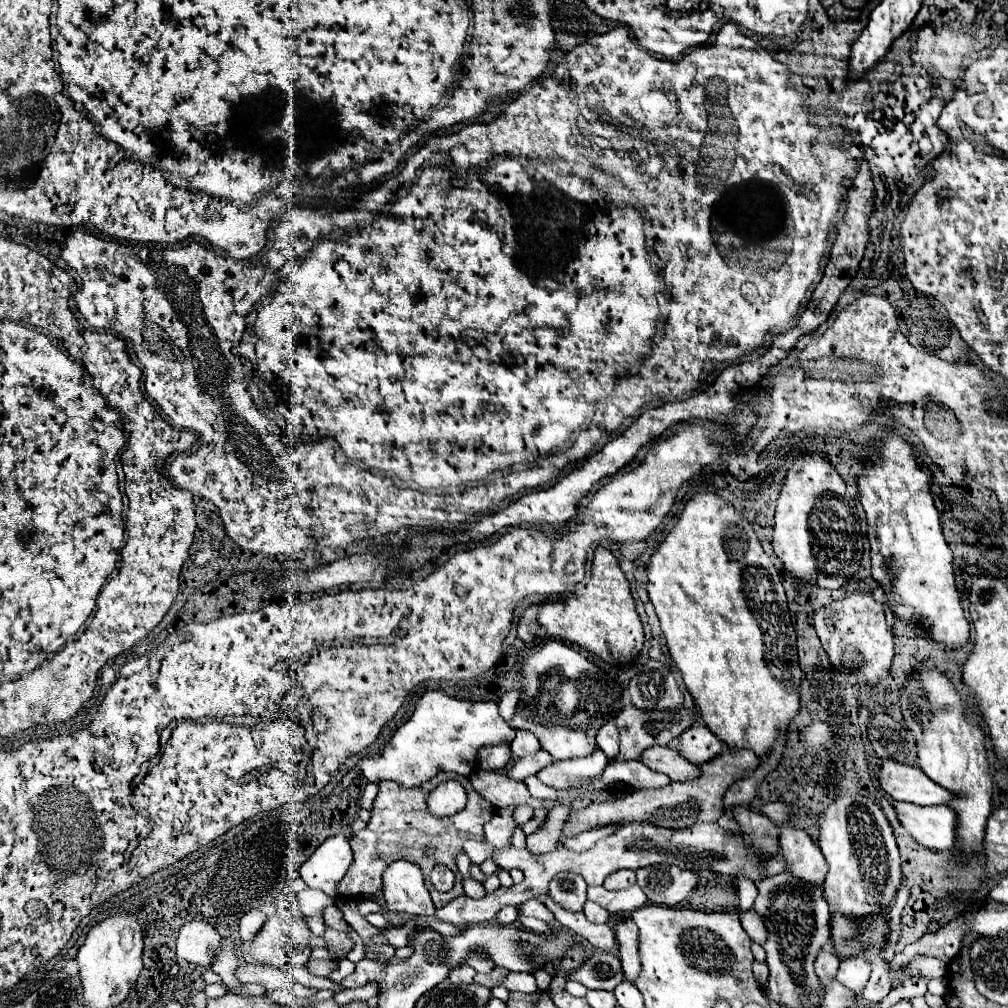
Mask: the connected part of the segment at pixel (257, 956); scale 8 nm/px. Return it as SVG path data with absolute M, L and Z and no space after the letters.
M283 902L277 910L277 914L273 918L269 918L265 922L265 926L261 928L261 932L257 934L257 938L249 944L249 956L257 962L263 964L271 964L277 968L285 968L285 966L303 966L307 964L313 948L309 944L309 940L313 938L307 922L303 920L297 904L291 902L291 906L287 902Z

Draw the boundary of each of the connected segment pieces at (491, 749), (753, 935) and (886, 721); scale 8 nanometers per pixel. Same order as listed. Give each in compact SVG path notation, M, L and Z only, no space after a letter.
M501 744L501 746L487 746L479 750L479 768L493 772L493 770L501 770L507 766L507 762L511 760L511 750L509 744Z
M755 910L749 912L741 912L741 926L745 928L745 932L749 934L749 938L757 944L763 944L763 940L767 940L767 928L761 920L761 916Z
M887 714L873 716L867 728L867 736L877 756L891 758L901 764L917 764L915 738L911 730L903 728L891 716Z

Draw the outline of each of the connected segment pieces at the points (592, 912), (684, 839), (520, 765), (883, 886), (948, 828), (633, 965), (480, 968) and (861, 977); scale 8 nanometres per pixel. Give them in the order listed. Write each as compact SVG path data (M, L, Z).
M589 900L583 906L583 914L587 916L589 922L607 922L607 918L609 918L609 912L605 908L601 908L599 904L589 902Z
M631 822L621 826L615 834L611 834L605 840L599 840L591 850L583 852L583 854L575 854L569 852L565 848L555 848L553 852L547 854L539 854L533 856L529 854L527 848L515 848L509 846L505 850L489 850L489 844L485 840L477 842L477 840L467 840L465 842L465 852L471 862L481 865L485 860L493 860L500 868L507 871L517 868L524 874L524 880L517 886L511 888L499 888L491 894L487 894L481 900L473 900L469 896L461 896L457 900L453 900L451 904L439 908L435 912L435 916L443 922L451 922L455 926L471 926L471 924L481 924L481 922L489 922L497 916L497 912L503 906L519 906L529 898L535 896L547 896L549 894L549 882L551 878L561 872L561 870L569 870L569 872L577 873L583 876L588 886L601 886L603 880L617 870L629 868L629 870L639 870L643 866L651 866L651 864L661 864L661 862L669 862L687 870L715 870L719 874L737 874L743 872L749 880L759 880L777 872L785 872L785 860L783 856L775 856L767 862L759 864L759 856L745 846L741 836L733 836L727 830L719 828L719 824L693 824L687 826L683 830L671 830L671 828L663 828L663 826L655 826L649 822Z
M540 749L539 752L533 754L533 756L519 758L519 760L513 764L513 768L507 770L507 774L509 774L509 778L523 780L525 776L537 774L541 768L545 768L545 766L549 766L549 764L553 764L553 756L551 756L549 752Z
M857 794L835 798L819 820L817 844L829 864L823 898L831 908L831 916L835 912L851 916L851 920L883 916L883 912L893 904L903 878L897 842L883 810L873 800Z
M893 802L901 826L925 848L937 852L955 846L957 816L949 806L917 806L907 802Z
M623 918L615 926L619 958L621 958L621 966L623 966L625 978L629 982L635 982L635 978L639 974L639 968L641 968L639 952L637 952L637 934L639 934L639 930L635 928L631 918Z
M474 951L469 954L465 960L465 964L471 966L471 968L475 968L477 972L491 972L495 968L495 964L491 964L491 960L487 959L489 958L486 954Z
M859 954L859 956L851 956L841 962L839 972L835 974L835 980L839 980L843 986L853 990L857 996L861 996L869 980L869 974L871 974L871 960Z

